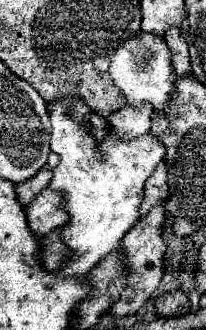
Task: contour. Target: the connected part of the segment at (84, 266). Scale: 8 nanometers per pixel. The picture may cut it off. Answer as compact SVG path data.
M78 97L54 101L54 111L50 113L50 121L52 121L50 149L60 155L60 165L54 169L54 177L52 177L48 187L54 189L54 191L60 191L64 195L64 211L68 213L68 223L62 227L60 239L68 247L70 257L68 257L68 261L64 261L62 269L58 271L60 277L88 275L90 269L100 259L104 259L108 253L112 253L120 247L120 239L138 221L138 209L140 209L140 203L142 203L142 197L144 197L142 195L144 183L154 173L156 165L164 157L164 145L160 145L160 141L150 133L124 143L124 141L116 139L110 129L96 129L88 121L78 123L74 119L70 119L68 107L74 105L74 103L78 103Z

